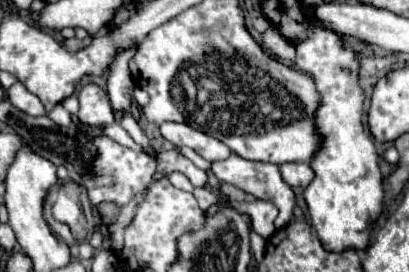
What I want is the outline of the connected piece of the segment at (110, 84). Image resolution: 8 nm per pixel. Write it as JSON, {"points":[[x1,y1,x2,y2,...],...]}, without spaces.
{"points":[[131,45,123,51,119,51,111,65,109,65,109,75,107,75,107,93,111,99,111,105,115,109,115,113,127,113,129,105,131,105,131,93,133,93,133,79,131,79,131,71,127,67,129,59,135,55,135,49,139,45]]}

